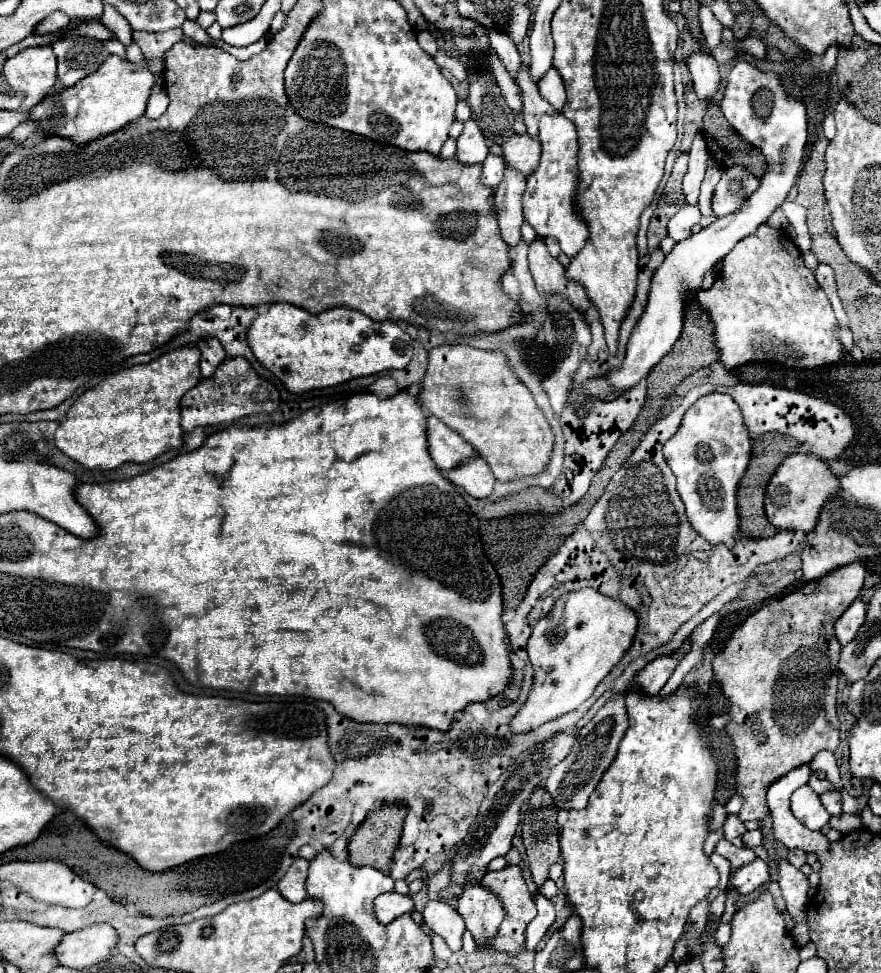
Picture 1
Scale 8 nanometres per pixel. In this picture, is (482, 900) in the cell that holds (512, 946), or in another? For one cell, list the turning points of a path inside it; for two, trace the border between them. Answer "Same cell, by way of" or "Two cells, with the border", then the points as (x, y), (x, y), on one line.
Two cells, with the border (481, 883), (484, 888), (494, 893), (495, 897), (498, 897), (505, 912), (496, 935), (489, 939), (488, 944)

